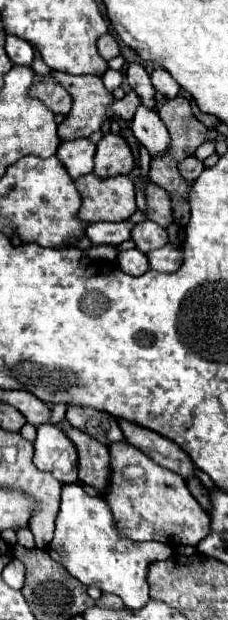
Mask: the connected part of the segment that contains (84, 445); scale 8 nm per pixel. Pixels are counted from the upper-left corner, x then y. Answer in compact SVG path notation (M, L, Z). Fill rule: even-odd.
M68 423L60 425L64 435L74 443L78 451L78 479L96 491L104 491L110 477L110 453L108 447L100 441L92 439L90 435L82 433L76 427L70 427Z

